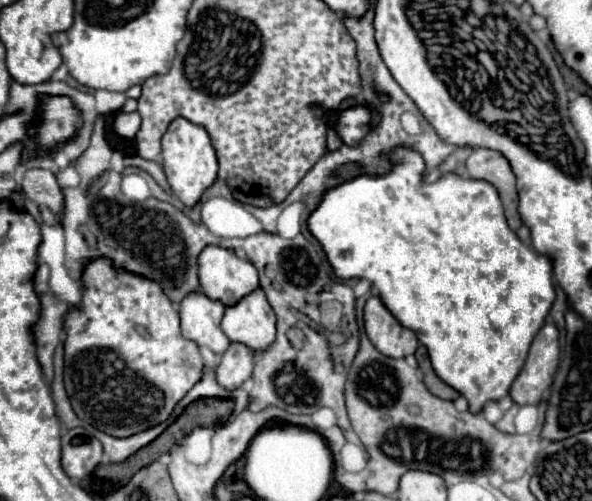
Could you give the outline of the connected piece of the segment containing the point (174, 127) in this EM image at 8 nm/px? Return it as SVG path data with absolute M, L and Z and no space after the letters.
M177 117L169 125L167 133L163 135L161 161L163 161L163 171L167 175L167 181L173 189L173 195L187 207L193 207L199 201L201 193L217 179L217 157L207 129L197 123L191 123L185 117Z

